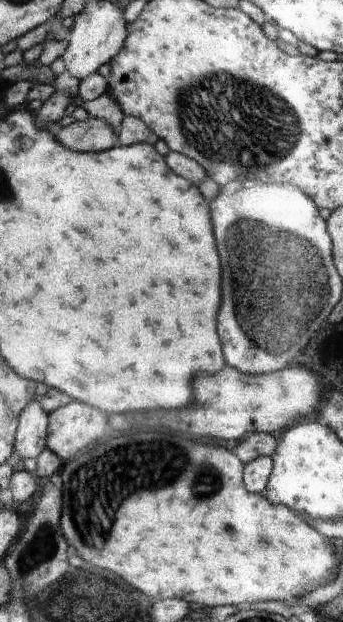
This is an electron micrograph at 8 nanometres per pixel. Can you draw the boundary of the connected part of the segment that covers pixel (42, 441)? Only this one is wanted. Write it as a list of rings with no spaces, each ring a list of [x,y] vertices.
[[[39,399],[33,400],[21,414],[17,430],[16,450],[21,457],[20,463],[27,457],[37,457],[46,448],[47,436],[48,413]]]

